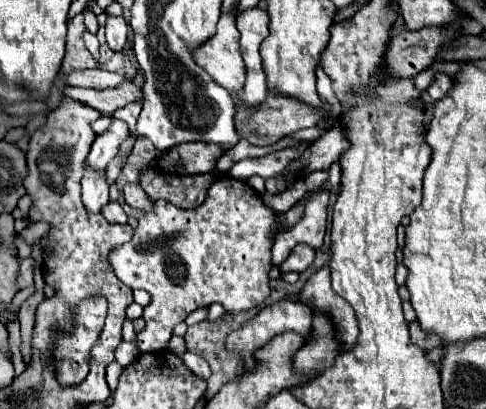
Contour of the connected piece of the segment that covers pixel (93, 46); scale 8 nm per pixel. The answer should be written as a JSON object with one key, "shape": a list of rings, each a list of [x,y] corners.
{"shape":[[[83,32],[83,40],[85,40],[85,46],[87,46],[87,50],[91,52],[91,56],[95,58],[95,62],[99,64],[99,40],[97,40],[97,36],[93,36],[91,32]]]}

